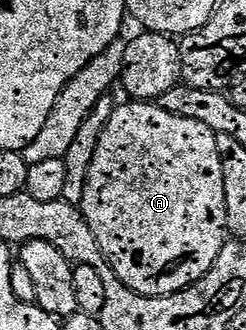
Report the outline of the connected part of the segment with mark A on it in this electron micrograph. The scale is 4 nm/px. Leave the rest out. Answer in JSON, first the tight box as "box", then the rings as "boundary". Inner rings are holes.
{"box":[81,102,228,296],"boundary":[[[155,102],[120,103],[113,110],[112,117],[104,126],[96,153],[93,154],[89,166],[88,178],[85,182],[84,198],[81,205],[83,217],[89,222],[89,230],[93,230],[93,238],[97,238],[97,246],[103,251],[111,269],[127,288],[133,289],[142,296],[168,296],[174,292],[185,290],[196,284],[217,262],[217,254],[221,254],[228,239],[227,219],[225,218],[225,174],[221,170],[221,154],[217,150],[217,134],[205,122],[193,122],[193,118],[181,118],[177,114],[169,114],[169,110],[160,108]]]}

